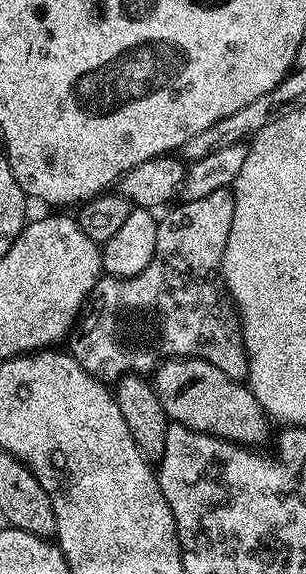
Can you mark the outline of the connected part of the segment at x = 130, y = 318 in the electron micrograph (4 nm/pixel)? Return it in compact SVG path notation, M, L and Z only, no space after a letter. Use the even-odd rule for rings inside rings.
M225 189L209 192L209 196L201 196L201 200L180 201L179 206L172 205L166 211L168 214L159 218L157 248L153 252L153 260L149 260L149 268L128 278L100 277L99 283L87 295L81 317L69 335L69 352L77 364L85 368L85 372L111 384L120 378L146 375L164 360L182 356L203 358L220 366L230 378L246 379L247 353L243 328L235 303L223 285L220 270L229 228L233 228L234 203L234 193Z

